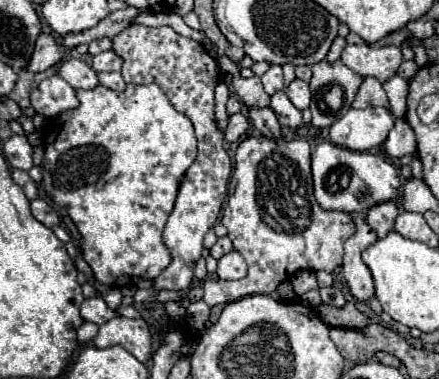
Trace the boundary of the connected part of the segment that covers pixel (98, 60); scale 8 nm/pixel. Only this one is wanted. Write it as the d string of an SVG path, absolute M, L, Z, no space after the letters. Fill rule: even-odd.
M115 51L99 53L99 55L93 57L91 69L95 73L101 73L101 71L121 71L121 57L117 57Z

